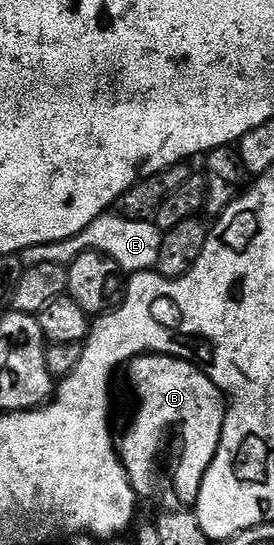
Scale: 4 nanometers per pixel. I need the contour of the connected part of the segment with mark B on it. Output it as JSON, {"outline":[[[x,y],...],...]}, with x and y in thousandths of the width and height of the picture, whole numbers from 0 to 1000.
{"outline":[[[529,650],[496,655],[464,670],[467,697],[482,703],[482,719],[496,725],[496,765],[482,771],[482,780],[453,793],[453,802],[434,802],[431,828],[438,846],[467,872],[467,883],[500,912],[526,914],[569,895],[569,850],[584,844],[584,828],[599,822],[599,806],[613,800],[613,791],[639,778],[661,778],[657,785],[657,846],[642,851],[642,861],[628,866],[628,895],[642,901],[642,910],[661,917],[661,927],[701,928],[726,919],[730,903],[752,894],[759,864],[796,833],[796,818],[810,811],[810,789],[832,765],[832,743],[814,719],[781,708],[745,681],[697,668],[690,661],[653,661],[631,653],[591,653],[580,650]]]}

